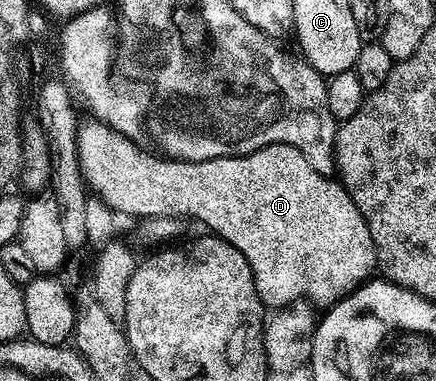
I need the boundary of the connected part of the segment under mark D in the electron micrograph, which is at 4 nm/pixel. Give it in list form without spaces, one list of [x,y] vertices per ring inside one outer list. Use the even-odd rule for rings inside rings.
[[[83,124],[78,130],[79,166],[93,196],[108,203],[108,207],[121,216],[123,213],[126,217],[141,219],[191,217],[207,225],[213,236],[232,243],[232,247],[248,259],[263,306],[281,307],[289,301],[305,299],[315,306],[329,307],[363,284],[373,274],[370,272],[375,272],[372,235],[356,203],[352,203],[344,186],[334,177],[320,175],[296,147],[269,145],[248,155],[207,161],[157,161],[141,153],[121,132],[109,133],[106,127],[94,125]]]

